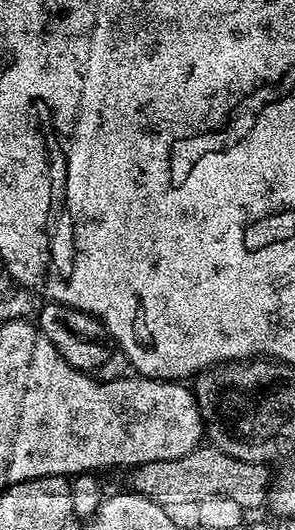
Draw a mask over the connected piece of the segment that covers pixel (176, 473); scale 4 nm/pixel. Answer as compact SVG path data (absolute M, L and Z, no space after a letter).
M199 445L179 459L142 463L133 468L129 486L167 509L182 507L185 503L196 505L204 497L223 495L254 513L257 507L267 506L272 482L270 470L267 464L240 461L213 445Z

